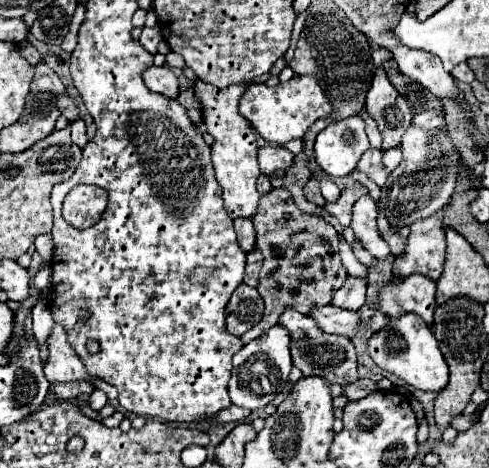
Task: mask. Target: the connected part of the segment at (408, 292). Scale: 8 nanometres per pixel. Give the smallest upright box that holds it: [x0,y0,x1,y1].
[377,275,435,327]

